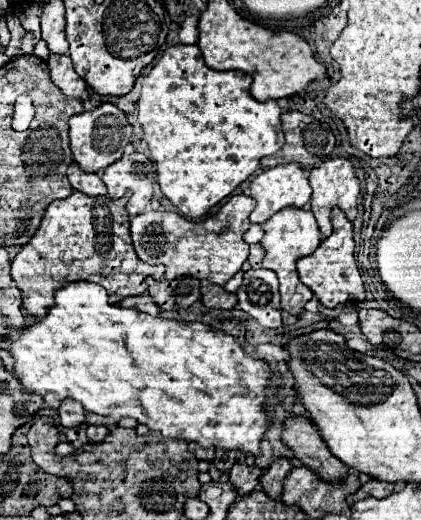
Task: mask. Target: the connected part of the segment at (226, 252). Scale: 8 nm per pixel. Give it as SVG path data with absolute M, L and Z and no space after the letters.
M236 194L212 216L212 220L188 220L176 212L146 210L132 218L130 234L138 258L146 264L164 264L166 278L194 276L212 284L226 284L248 258L250 246L244 242L244 232L250 228L250 212L256 202L250 196Z

